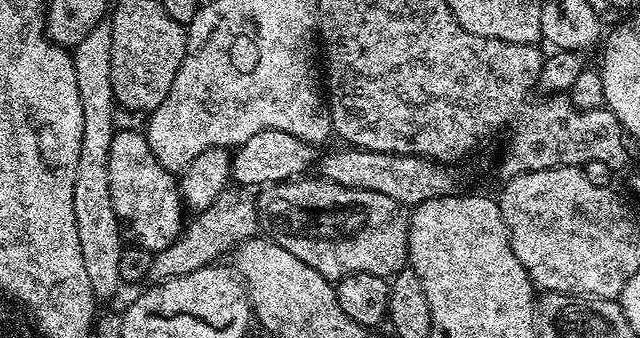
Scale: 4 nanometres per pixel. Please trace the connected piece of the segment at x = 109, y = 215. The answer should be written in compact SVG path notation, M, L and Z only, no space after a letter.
M101 21L97 23L89 33L87 33L86 37L82 39L76 46L73 47L71 52L71 59L73 61L73 68L76 69L76 83L77 89L80 94L80 103L81 108L83 110L84 116L84 128L83 128L83 136L80 141L80 154L79 160L76 163L76 174L73 178L73 191L72 191L72 209L75 210L75 218L76 218L76 233L79 236L80 242L80 253L83 254L83 262L84 269L87 270L88 279L92 283L92 291L94 293L95 300L99 302L106 301L112 298L118 291L118 289L122 287L122 282L119 277L119 263L120 263L120 253L122 252L124 241L120 239L120 233L122 234L122 226L121 223L118 222L118 219L115 217L115 209L112 205L111 201L111 189L110 182L108 181L108 157L110 156L111 142L114 140L116 134L116 100L114 98L114 90L111 87L111 27L107 22Z

